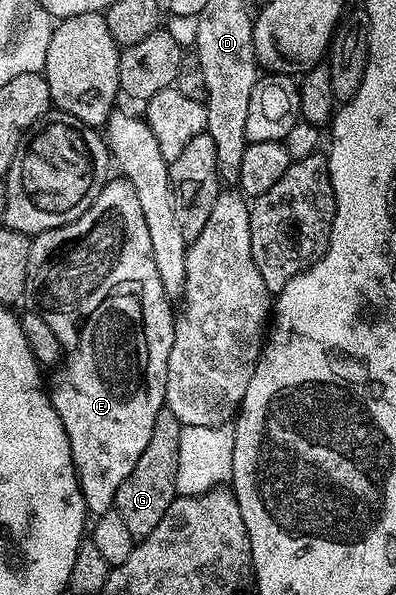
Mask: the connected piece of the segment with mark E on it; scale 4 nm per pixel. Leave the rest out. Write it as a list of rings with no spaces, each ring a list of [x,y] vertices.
[[[125,177],[117,178],[111,178],[107,182],[96,197],[96,201],[92,201],[92,205],[88,205],[88,209],[84,209],[84,213],[80,217],[76,217],[76,221],[33,236],[28,253],[28,279],[25,294],[25,298],[30,299],[29,306],[38,310],[40,317],[44,317],[44,321],[48,321],[48,325],[52,325],[52,333],[56,333],[58,343],[62,347],[64,358],[57,368],[59,371],[55,373],[54,380],[51,383],[49,380],[48,394],[64,425],[64,433],[68,433],[68,445],[72,453],[74,472],[86,502],[87,512],[94,517],[103,515],[113,508],[120,485],[124,485],[128,473],[132,473],[132,469],[136,469],[136,461],[140,461],[140,453],[144,453],[148,441],[152,441],[152,429],[156,425],[156,417],[164,409],[166,401],[168,353],[172,353],[176,322],[176,311],[174,315],[173,309],[170,308],[173,307],[172,300],[164,293],[160,273],[156,273],[156,261],[152,257],[152,237],[148,237],[148,224],[144,221],[144,209],[140,209],[140,201],[136,198],[136,189],[132,189],[132,185]]]

